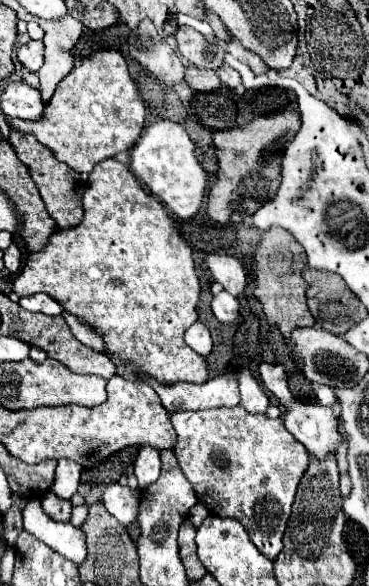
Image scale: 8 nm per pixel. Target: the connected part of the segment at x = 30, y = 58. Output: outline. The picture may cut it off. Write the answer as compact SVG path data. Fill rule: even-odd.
M30 40L28 44L20 46L18 50L18 60L22 66L26 66L30 72L40 70L44 64L44 44L40 40Z

